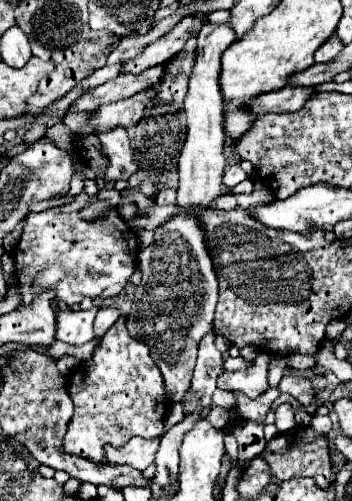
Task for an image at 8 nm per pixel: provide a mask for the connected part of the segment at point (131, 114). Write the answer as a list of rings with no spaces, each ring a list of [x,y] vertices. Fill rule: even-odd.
[[[147,89],[141,91],[133,97],[127,97],[125,101],[117,101],[113,105],[103,105],[101,109],[97,109],[97,113],[93,113],[91,117],[91,125],[97,131],[107,131],[113,127],[133,127],[139,123],[139,119],[143,117],[145,105],[157,95],[157,89]]]

